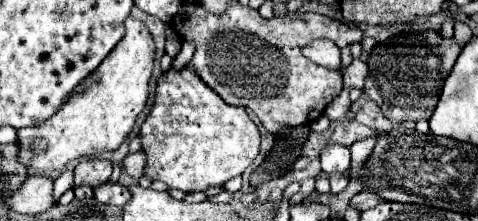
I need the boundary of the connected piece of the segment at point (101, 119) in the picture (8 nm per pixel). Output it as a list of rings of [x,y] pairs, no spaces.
[[[128,16],[124,20],[126,34],[116,48],[104,58],[92,78],[84,80],[80,88],[70,96],[68,104],[56,112],[50,120],[36,128],[18,130],[20,162],[36,172],[52,172],[64,168],[70,160],[80,156],[96,156],[108,150],[116,150],[132,132],[138,114],[148,102],[148,80],[152,78],[156,46],[150,30],[144,22]]]

